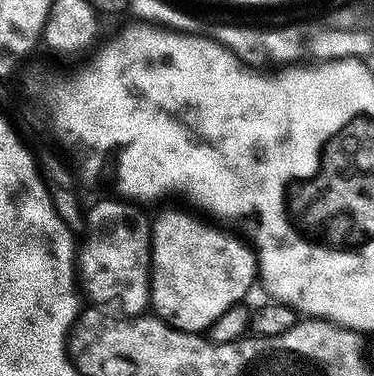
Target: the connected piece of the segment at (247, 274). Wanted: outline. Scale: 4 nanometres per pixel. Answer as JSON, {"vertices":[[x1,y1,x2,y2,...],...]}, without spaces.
{"vertices":[[163,211,151,223,151,302,150,310,160,319,164,319,170,327,176,327,182,331,193,331,196,333,206,332,225,313,225,309,242,304,247,295,247,290,257,283,257,260,250,242,242,243,235,235,230,235,227,231,222,231,214,222,206,223,203,219,198,219,195,215,190,215,187,211]]}

